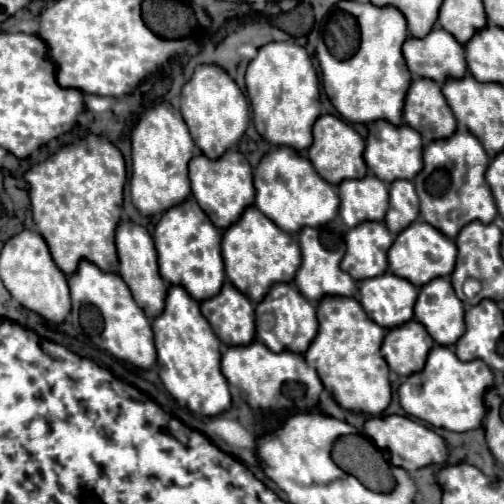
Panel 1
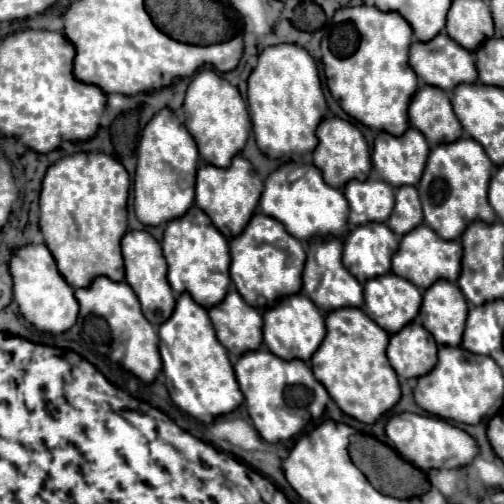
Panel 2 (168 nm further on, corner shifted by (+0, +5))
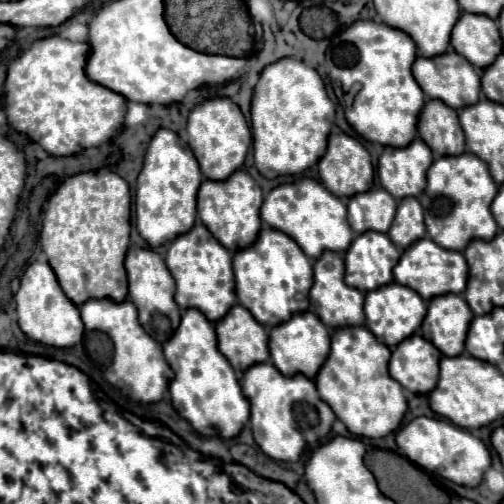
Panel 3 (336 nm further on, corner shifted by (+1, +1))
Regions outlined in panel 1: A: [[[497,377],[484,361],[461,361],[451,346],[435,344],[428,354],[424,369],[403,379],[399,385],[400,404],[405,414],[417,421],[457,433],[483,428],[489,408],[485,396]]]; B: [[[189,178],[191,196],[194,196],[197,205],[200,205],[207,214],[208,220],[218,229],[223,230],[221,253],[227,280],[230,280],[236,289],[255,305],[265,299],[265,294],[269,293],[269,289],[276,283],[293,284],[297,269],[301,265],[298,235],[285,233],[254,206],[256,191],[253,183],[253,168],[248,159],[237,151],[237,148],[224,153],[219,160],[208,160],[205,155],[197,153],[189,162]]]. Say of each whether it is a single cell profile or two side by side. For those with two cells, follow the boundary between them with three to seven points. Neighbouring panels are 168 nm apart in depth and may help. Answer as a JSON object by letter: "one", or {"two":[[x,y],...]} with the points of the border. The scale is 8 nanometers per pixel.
{"A":"one","B":{"two":[[253,204],[249,205],[233,224],[223,230]]}}

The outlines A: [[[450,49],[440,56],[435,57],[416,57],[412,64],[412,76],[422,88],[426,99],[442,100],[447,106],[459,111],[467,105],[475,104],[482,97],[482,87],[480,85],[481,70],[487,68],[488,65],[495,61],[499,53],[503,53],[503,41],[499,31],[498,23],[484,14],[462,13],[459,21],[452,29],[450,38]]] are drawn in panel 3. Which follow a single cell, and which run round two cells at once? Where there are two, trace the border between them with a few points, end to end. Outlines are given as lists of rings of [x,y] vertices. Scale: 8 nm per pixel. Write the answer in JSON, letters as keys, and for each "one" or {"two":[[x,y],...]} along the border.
{"A":{"two":[[450,48],[466,58],[481,69]]}}

